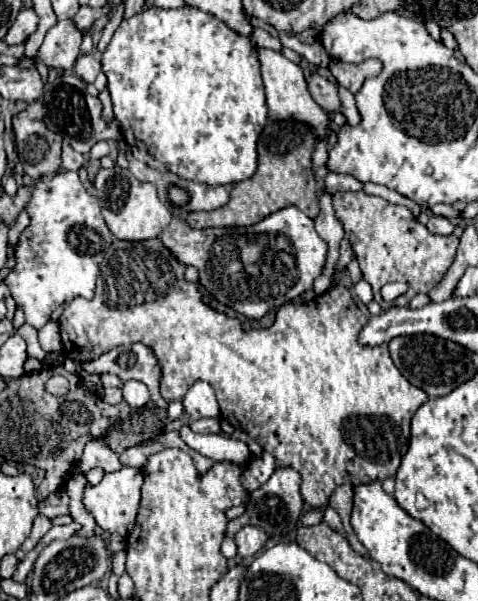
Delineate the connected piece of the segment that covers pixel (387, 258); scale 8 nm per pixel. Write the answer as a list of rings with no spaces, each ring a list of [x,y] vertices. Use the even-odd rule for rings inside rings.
[[[337,192],[333,194],[333,208],[337,220],[343,224],[345,238],[351,242],[359,268],[363,272],[363,280],[367,280],[373,288],[375,302],[383,310],[391,306],[409,306],[409,300],[419,292],[429,292],[441,278],[443,272],[451,266],[459,238],[455,234],[439,236],[431,234],[427,226],[417,222],[407,206],[391,204],[383,198],[359,192]],[[389,282],[407,282],[409,290],[395,298],[393,302],[385,302],[381,298],[381,288]]]

